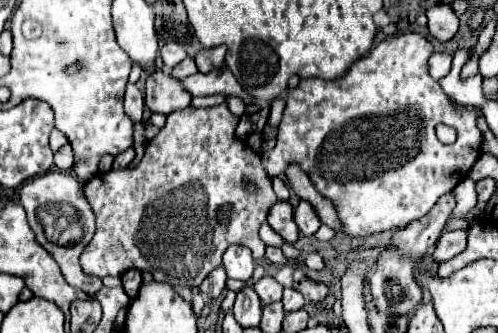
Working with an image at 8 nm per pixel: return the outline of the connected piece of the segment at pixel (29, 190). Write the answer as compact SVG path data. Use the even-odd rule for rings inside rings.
M50 170L42 176L32 178L22 186L20 202L22 200L24 200L24 210L28 214L30 228L34 230L38 244L46 248L52 254L52 258L58 262L66 282L70 286L84 290L86 294L97 294L102 288L102 280L84 274L78 264L84 246L88 246L90 238L94 236L94 212L84 198L82 184L78 182L78 178L74 178L68 172Z

